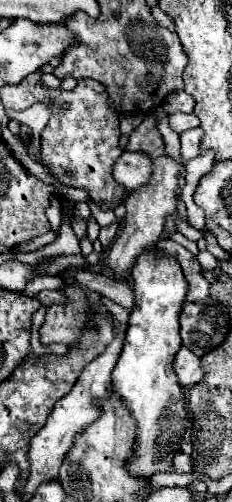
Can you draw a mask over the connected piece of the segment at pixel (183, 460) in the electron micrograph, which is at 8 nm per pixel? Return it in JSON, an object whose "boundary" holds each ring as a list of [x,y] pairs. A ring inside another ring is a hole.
{"boundary":[[[175,455],[175,471],[177,473],[191,473],[193,471],[193,463],[191,463],[191,457],[189,455]]]}

